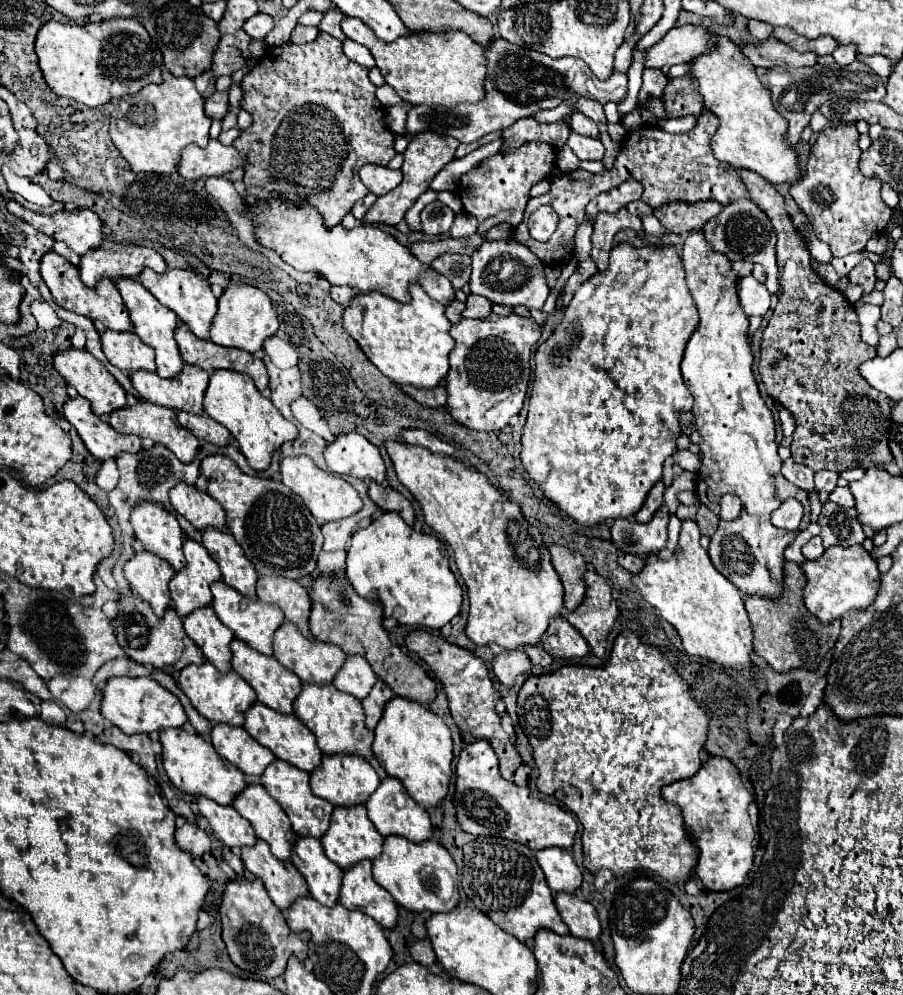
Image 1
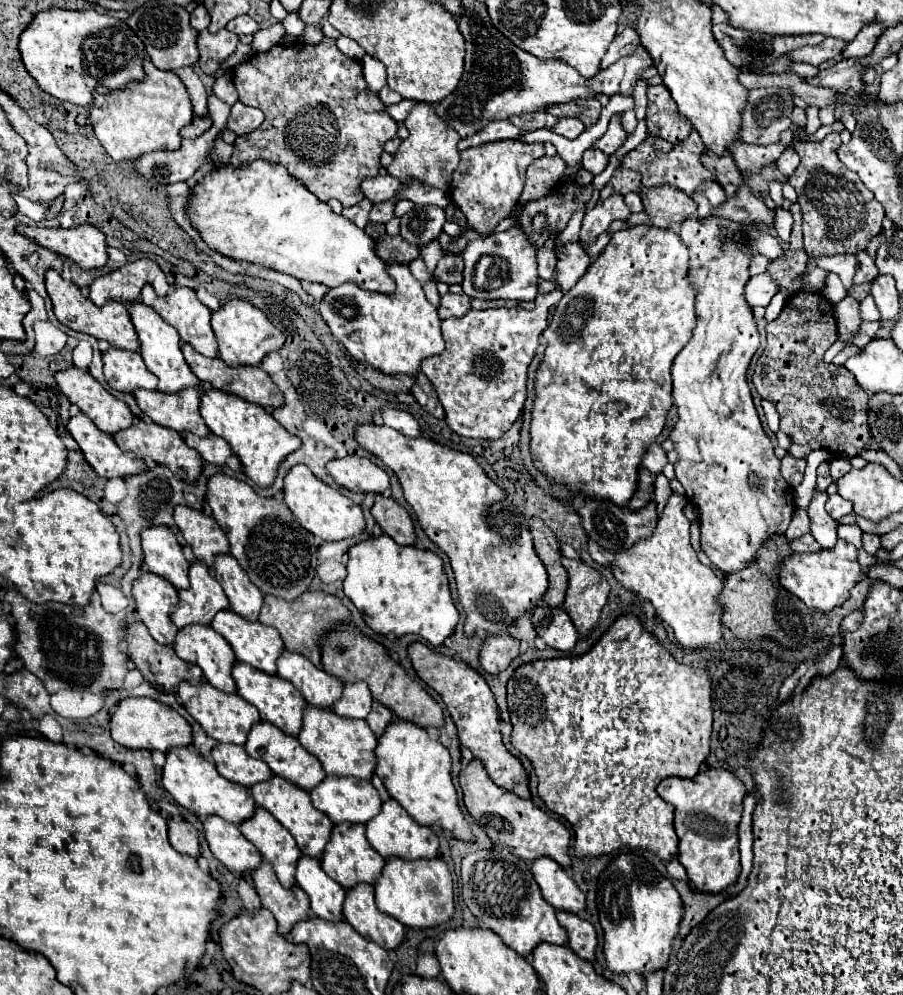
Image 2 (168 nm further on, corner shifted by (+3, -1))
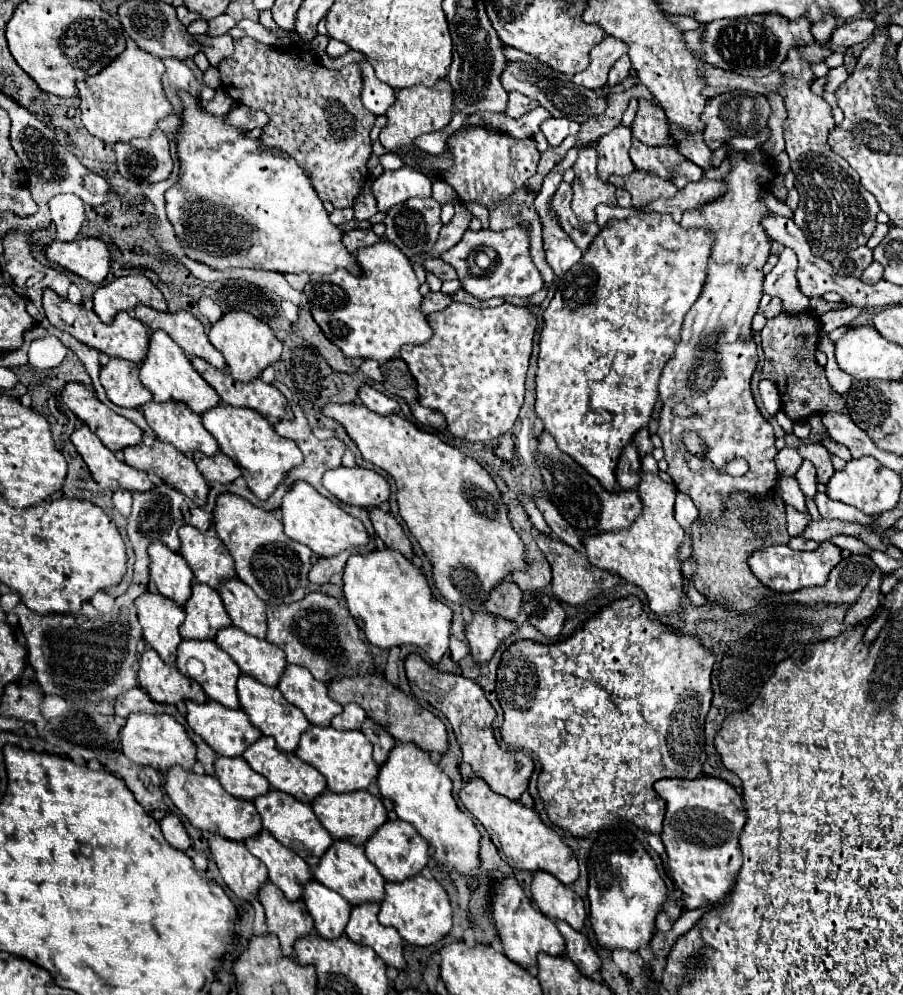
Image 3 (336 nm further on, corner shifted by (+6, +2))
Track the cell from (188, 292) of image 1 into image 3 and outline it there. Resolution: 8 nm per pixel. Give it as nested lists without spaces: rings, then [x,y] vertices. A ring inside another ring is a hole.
[[[137,304],[135,316],[141,318],[149,326],[149,330],[165,330],[183,348],[187,356],[199,356],[215,368],[225,366],[225,358],[209,342],[205,326],[189,310],[159,312],[145,304]]]

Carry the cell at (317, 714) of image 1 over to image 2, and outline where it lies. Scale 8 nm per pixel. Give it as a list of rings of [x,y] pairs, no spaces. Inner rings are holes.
[[[312,705],[304,711],[302,731],[298,735],[300,745],[312,753],[324,767],[326,775],[336,777],[356,777],[370,781],[376,767],[376,737],[366,721],[360,719],[342,719],[332,709],[316,709]]]

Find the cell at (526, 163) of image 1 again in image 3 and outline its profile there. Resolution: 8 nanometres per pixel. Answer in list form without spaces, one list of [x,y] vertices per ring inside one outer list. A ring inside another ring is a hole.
[[[465,126],[457,130],[447,138],[447,146],[455,156],[455,166],[449,168],[449,172],[443,172],[441,178],[455,188],[463,204],[477,202],[487,210],[493,210],[501,200],[519,190],[525,180],[533,176],[539,162],[539,150],[533,138],[515,140],[477,126]]]

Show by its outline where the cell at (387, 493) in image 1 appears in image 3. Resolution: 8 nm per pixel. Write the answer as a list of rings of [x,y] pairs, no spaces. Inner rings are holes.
[[[379,506],[369,510],[369,514],[371,514],[371,522],[373,522],[373,528],[375,528],[377,536],[385,542],[385,546],[403,552],[405,558],[411,558],[413,556],[413,546],[411,546],[411,542],[405,534],[403,526],[395,520],[395,516],[389,510],[383,510]]]

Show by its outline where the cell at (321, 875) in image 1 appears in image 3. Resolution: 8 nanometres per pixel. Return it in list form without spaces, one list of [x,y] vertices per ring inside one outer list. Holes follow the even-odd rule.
[[[311,878],[303,886],[303,902],[315,920],[315,930],[323,938],[337,938],[345,932],[351,906],[335,890]]]

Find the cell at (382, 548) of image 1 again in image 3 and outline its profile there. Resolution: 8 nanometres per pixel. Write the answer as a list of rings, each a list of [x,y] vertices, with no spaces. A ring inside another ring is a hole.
[[[383,548],[349,556],[343,570],[343,592],[351,616],[361,620],[361,630],[373,646],[391,648],[415,644],[421,646],[433,662],[439,662],[447,652],[451,608],[433,598],[423,570],[401,552]]]

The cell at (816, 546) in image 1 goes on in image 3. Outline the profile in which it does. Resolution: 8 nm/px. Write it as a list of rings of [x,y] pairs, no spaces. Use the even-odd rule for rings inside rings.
[[[795,536],[795,538],[791,538],[791,542],[789,542],[789,548],[791,548],[791,550],[815,550],[817,546],[819,546],[819,542],[809,540],[809,538],[803,538],[803,536]]]

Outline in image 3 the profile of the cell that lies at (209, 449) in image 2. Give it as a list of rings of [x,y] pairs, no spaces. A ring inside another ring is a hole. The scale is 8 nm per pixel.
[[[195,452],[193,460],[197,462],[197,468],[201,470],[201,474],[205,476],[205,480],[209,482],[233,482],[237,476],[241,476],[239,466],[229,460],[229,456],[225,456],[223,452],[217,452],[215,456],[205,456],[203,452]]]

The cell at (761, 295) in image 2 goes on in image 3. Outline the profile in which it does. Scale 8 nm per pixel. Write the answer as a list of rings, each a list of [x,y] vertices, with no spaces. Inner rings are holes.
[[[783,248],[777,266],[765,276],[763,292],[769,296],[779,296],[787,312],[801,314],[809,310],[809,300],[801,296],[797,288],[795,270],[797,270],[797,254],[791,248]]]

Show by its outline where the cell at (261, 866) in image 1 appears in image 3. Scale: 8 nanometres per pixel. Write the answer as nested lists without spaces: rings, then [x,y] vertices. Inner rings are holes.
[[[265,882],[257,896],[267,914],[267,930],[279,938],[285,956],[293,954],[293,942],[313,932],[313,918],[305,902],[287,900],[273,882]]]

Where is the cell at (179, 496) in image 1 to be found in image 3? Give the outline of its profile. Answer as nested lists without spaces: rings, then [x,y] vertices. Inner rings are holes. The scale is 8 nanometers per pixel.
[[[183,524],[179,528],[181,540],[181,556],[191,566],[195,580],[217,588],[223,578],[235,576],[233,558],[229,556],[225,544],[219,538],[211,538],[203,534],[199,528],[191,524]]]

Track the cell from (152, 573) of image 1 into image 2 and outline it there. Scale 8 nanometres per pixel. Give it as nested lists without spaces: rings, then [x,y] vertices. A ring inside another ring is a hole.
[[[142,573],[134,581],[132,595],[136,599],[136,613],[150,635],[160,645],[174,645],[178,629],[172,623],[172,611],[178,607],[178,591],[160,575]]]

